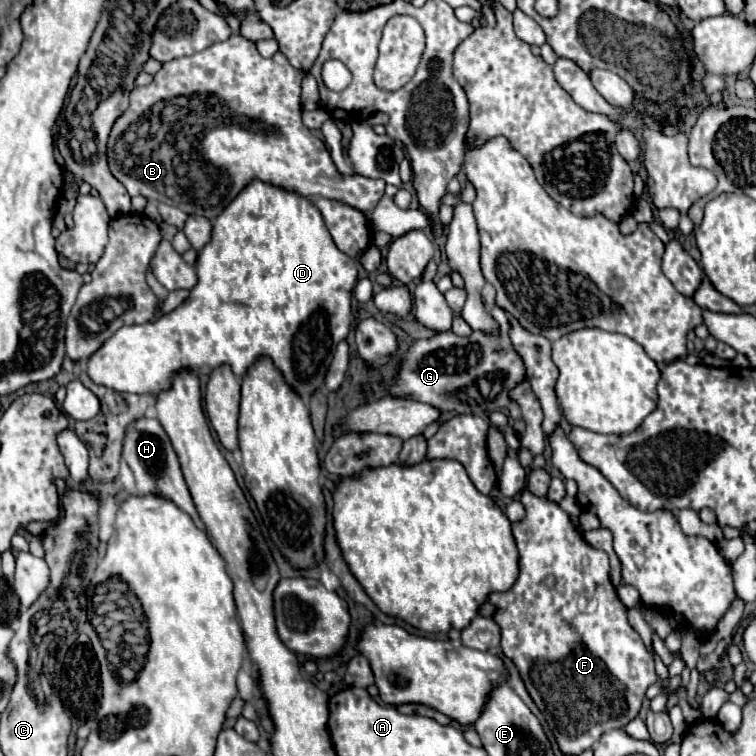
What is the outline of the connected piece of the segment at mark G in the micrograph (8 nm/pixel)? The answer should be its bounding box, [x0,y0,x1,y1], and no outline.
[386,307,526,421]

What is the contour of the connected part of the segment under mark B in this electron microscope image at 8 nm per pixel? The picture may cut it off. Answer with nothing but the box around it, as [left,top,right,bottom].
[108,33,386,221]

